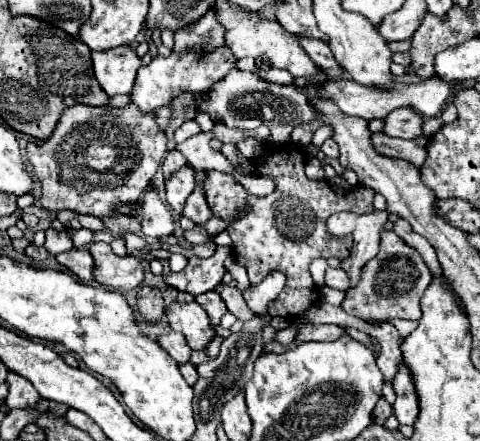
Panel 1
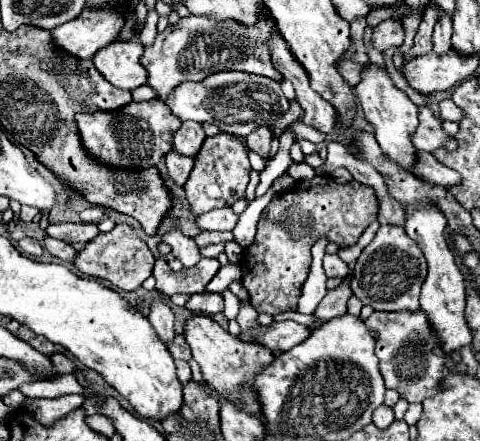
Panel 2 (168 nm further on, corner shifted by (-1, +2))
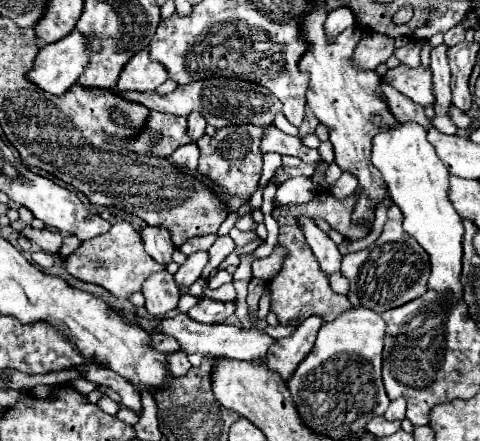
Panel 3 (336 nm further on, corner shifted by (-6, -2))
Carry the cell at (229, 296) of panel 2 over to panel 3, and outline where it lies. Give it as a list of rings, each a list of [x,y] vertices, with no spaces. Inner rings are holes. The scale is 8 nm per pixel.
[[[230,282],[230,284],[224,284],[224,286],[220,286],[220,288],[216,290],[211,290],[208,284],[206,284],[203,293],[208,298],[215,300],[224,300],[224,302],[236,302],[236,290],[234,290],[234,284],[232,284],[232,282]]]

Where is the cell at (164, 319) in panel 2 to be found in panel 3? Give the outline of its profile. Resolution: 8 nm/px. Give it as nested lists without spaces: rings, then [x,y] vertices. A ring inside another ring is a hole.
[[[166,270],[152,274],[144,282],[142,294],[146,296],[146,310],[150,316],[164,316],[166,312],[174,310],[180,300],[174,276]]]

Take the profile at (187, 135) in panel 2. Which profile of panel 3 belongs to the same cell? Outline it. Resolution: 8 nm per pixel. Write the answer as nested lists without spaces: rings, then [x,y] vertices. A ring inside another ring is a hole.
[[[190,114],[188,116],[188,136],[192,138],[192,142],[198,142],[206,132],[206,120],[204,120],[204,116],[200,116],[200,114]]]

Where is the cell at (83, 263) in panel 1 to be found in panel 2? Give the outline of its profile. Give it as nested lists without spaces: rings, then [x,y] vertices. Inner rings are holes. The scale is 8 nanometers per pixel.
[[[45,236],[43,246],[47,248],[47,252],[51,256],[57,256],[57,258],[61,258],[65,262],[73,262],[75,256],[77,256],[77,250],[71,244],[65,244],[63,240],[57,240],[57,238],[51,238],[51,236]]]

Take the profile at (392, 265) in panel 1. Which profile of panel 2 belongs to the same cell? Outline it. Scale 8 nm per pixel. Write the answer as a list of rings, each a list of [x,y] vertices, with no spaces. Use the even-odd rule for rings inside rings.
[[[381,226],[373,242],[361,252],[351,268],[351,290],[353,294],[373,310],[397,312],[397,310],[417,310],[419,290],[427,276],[427,262],[423,260],[421,248],[411,240],[401,226]]]

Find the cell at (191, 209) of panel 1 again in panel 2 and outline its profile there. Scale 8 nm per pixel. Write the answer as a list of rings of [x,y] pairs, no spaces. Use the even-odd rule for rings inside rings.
[[[219,132],[217,136],[205,138],[201,150],[195,156],[195,166],[191,170],[191,176],[185,182],[185,192],[193,214],[203,214],[215,208],[233,206],[233,202],[245,196],[245,188],[249,184],[249,172],[251,172],[247,152],[249,152],[247,142],[241,136]]]

